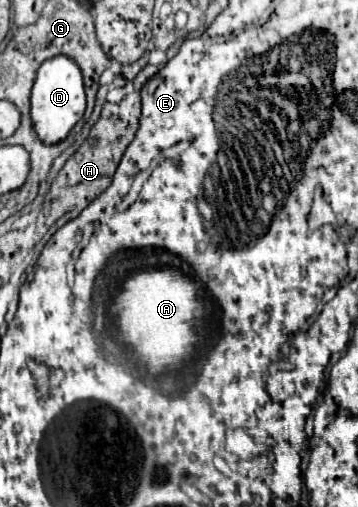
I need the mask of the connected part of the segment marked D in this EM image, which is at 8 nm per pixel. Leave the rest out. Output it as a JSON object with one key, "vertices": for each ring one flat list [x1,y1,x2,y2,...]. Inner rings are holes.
{"vertices":[[63,54,45,60,37,70,37,80,33,84,33,94,31,94,31,120,37,136,45,144,61,142,63,138,67,138,71,128,83,118,83,112,85,112,83,74,75,64,75,60]]}

